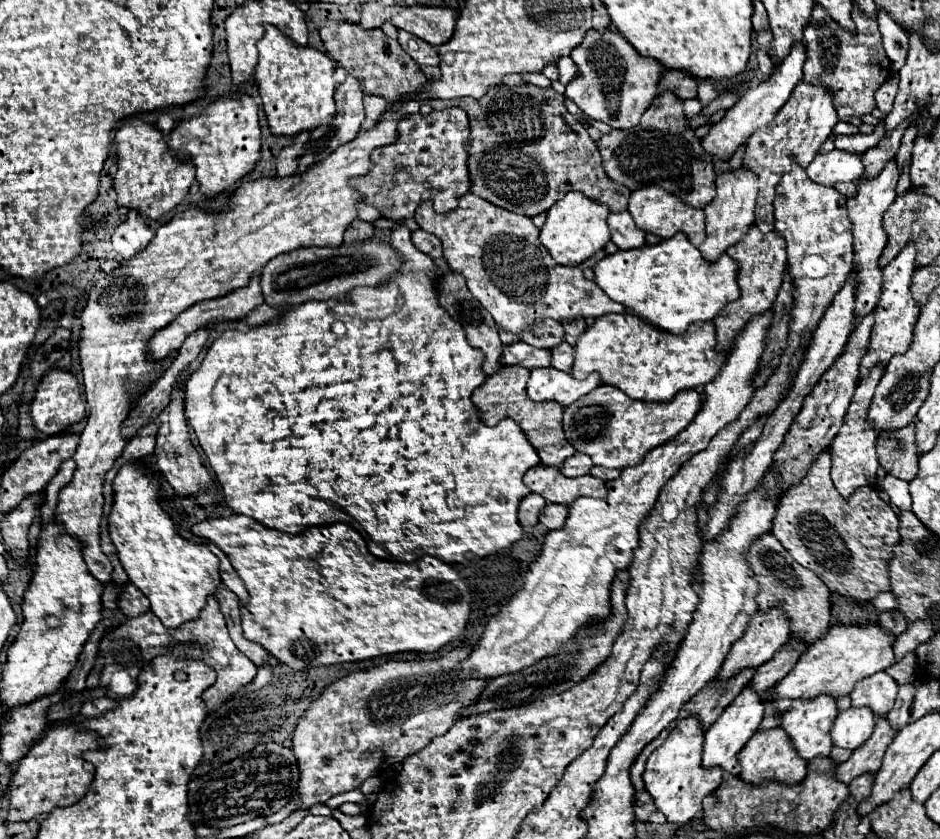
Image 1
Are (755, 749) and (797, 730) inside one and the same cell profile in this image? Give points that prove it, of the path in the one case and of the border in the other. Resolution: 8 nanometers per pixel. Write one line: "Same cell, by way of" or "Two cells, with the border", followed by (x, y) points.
Two cells, with the border (781, 726), (790, 737), (790, 740), (792, 740), (792, 744), (800, 758), (803, 758), (803, 761), (807, 763)

